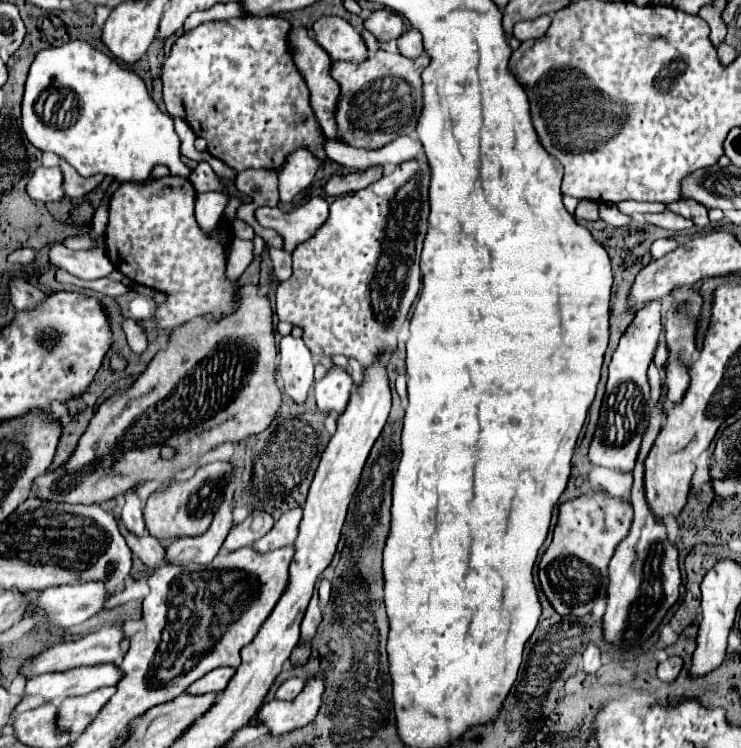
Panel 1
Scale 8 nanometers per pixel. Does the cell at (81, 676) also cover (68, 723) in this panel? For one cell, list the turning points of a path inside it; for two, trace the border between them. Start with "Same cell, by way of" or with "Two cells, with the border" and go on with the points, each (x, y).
Two cells, with the border (58, 705), (66, 697), (87, 695), (92, 691), (96, 691), (96, 689), (116, 686)

